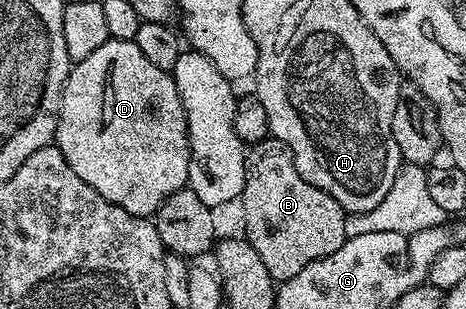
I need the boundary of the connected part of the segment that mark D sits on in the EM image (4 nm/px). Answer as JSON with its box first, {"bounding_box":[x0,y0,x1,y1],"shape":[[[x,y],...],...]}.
{"bounding_box":[55,39,189,218],"shape":[[[110,39],[70,68],[57,112],[55,144],[87,187],[136,217],[152,218],[169,197],[189,184],[189,128],[173,74],[149,62],[134,41]]]}

